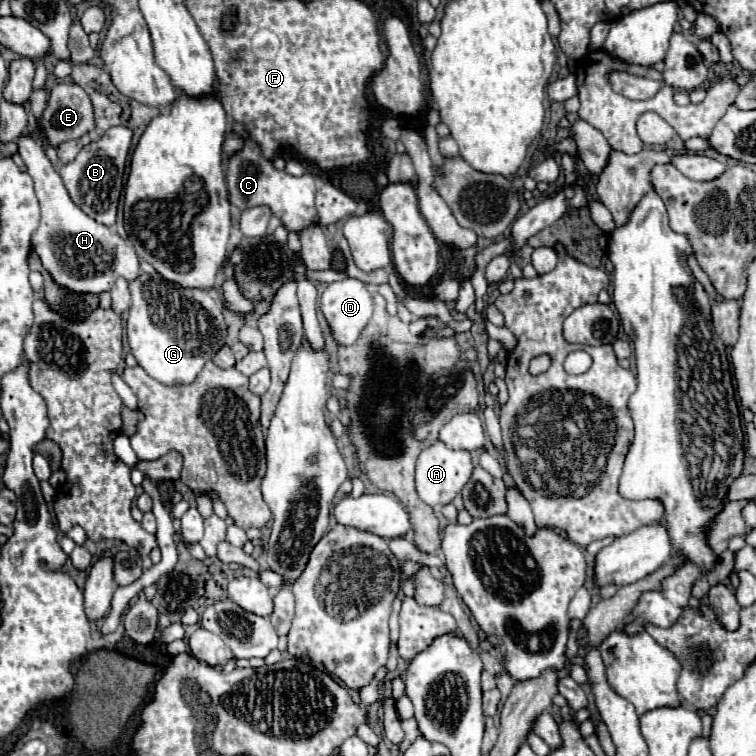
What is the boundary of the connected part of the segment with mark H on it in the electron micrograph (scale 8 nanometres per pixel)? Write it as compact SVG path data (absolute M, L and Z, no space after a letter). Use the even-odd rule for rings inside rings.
M30 136L18 138L18 152L24 158L28 174L34 180L40 202L40 224L32 234L32 248L40 256L42 266L50 272L58 286L66 286L78 294L100 294L112 288L118 276L134 280L140 272L134 246L120 238L112 228L98 224L84 214L68 196L60 174L48 160L40 142Z

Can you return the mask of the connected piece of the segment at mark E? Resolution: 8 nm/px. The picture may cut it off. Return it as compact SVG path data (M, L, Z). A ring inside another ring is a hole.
M56 84L50 90L48 106L38 118L38 128L50 146L80 138L94 130L94 114L88 94L78 84Z

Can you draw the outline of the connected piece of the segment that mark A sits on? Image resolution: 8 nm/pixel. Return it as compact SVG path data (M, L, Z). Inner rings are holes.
M434 442L432 446L422 450L422 454L418 456L418 462L416 462L416 492L418 492L418 498L424 504L432 506L432 508L452 502L454 496L470 480L472 468L474 468L474 464L472 464L470 452L452 450L446 444L442 444L442 442Z

